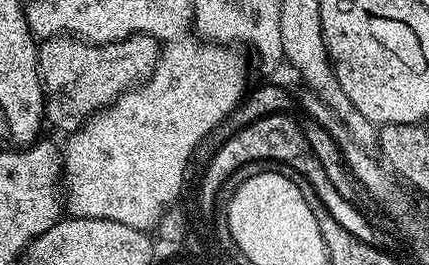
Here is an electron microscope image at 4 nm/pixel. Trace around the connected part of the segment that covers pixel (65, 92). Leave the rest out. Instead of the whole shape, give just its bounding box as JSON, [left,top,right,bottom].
[38,34,161,132]

